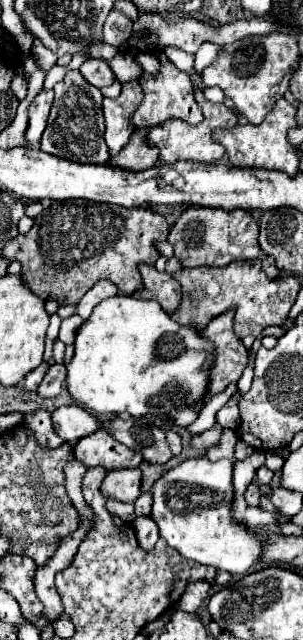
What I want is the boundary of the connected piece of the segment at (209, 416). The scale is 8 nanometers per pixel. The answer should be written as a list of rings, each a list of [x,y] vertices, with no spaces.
[[[236,383],[228,385],[226,389],[215,395],[206,403],[204,408],[201,410],[199,417],[194,423],[186,427],[186,429],[191,433],[201,433],[210,429],[214,423],[216,423],[217,412],[227,403],[230,397],[234,394],[234,389],[236,389]]]

